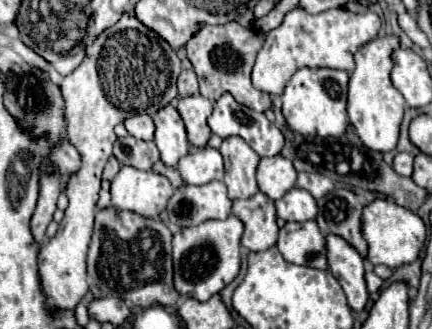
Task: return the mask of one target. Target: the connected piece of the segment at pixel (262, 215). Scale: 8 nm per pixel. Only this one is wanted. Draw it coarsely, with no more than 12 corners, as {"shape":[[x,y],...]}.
{"shape":[[257,192],[233,200],[245,224],[241,244],[259,252],[275,246],[275,202]]}

